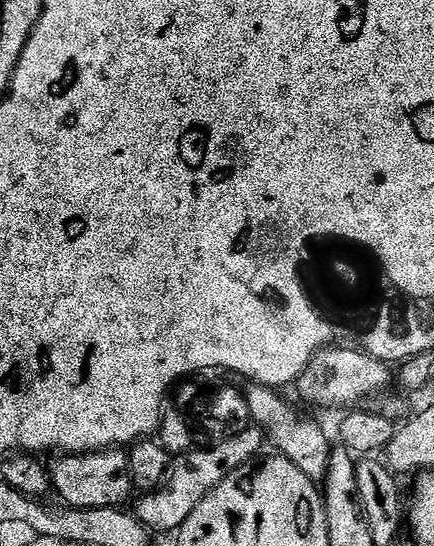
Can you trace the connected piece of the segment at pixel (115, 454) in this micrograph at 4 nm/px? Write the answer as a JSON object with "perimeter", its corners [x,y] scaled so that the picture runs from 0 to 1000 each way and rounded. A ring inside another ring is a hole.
{"perimeter":[[[276,821],[237,822],[219,830],[171,830],[129,839],[124,852],[111,853],[113,874],[122,879],[122,903],[141,908],[161,932],[226,932],[286,927],[288,916],[311,903],[297,872],[297,832]]]}

